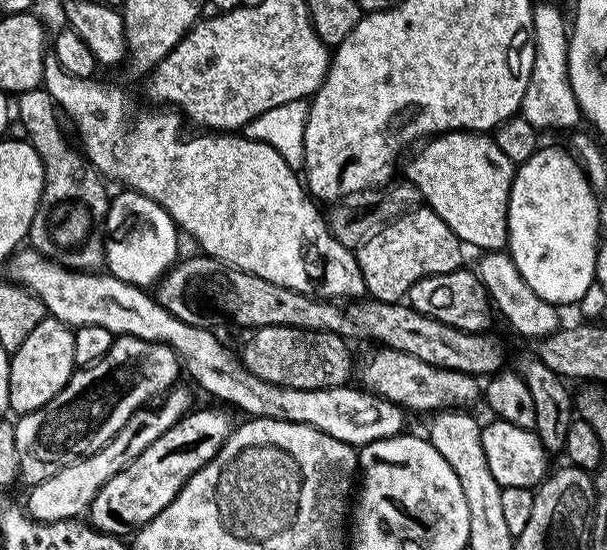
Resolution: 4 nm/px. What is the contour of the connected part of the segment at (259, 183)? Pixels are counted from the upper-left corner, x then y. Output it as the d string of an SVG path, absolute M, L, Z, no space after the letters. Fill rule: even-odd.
M49 52L43 61L43 84L42 89L49 92L49 96L54 100L56 107L64 115L75 121L75 126L79 129L81 137L87 141L87 146L91 149L93 157L99 161L100 175L106 176L108 179L116 178L128 190L135 190L138 194L149 196L149 200L153 200L161 208L165 208L165 212L175 221L176 227L181 228L184 235L187 234L200 246L202 253L208 258L216 258L218 262L222 262L228 268L244 270L253 276L261 276L261 280L269 280L269 284L277 284L281 288L289 288L293 292L301 292L309 294L313 298L326 298L328 300L359 300L367 294L365 288L365 280L361 276L361 268L359 267L359 259L356 251L344 246L341 242L334 238L333 232L330 230L328 223L325 221L324 215L319 215L320 207L317 205L316 199L307 193L304 183L301 181L300 175L297 173L296 167L290 166L285 160L285 156L281 156L281 152L277 152L277 148L273 148L264 142L258 142L252 138L244 136L239 132L199 132L196 138L186 138L183 135L183 126L185 127L185 119L178 109L175 108L155 108L159 110L143 110L135 119L132 120L131 126L127 126L127 94L119 86L106 86L103 82L95 82L94 77L82 78L81 76L73 76L69 72L65 72L65 68L61 68L61 64L57 64L57 56L53 52Z

